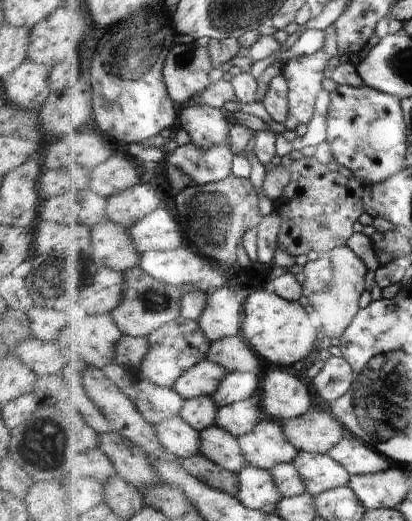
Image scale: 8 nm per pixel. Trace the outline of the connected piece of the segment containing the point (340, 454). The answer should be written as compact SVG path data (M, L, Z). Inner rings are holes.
M351 432L328 453L345 466L353 476L385 472L391 468L391 460L387 456L369 448L363 439L357 438Z

